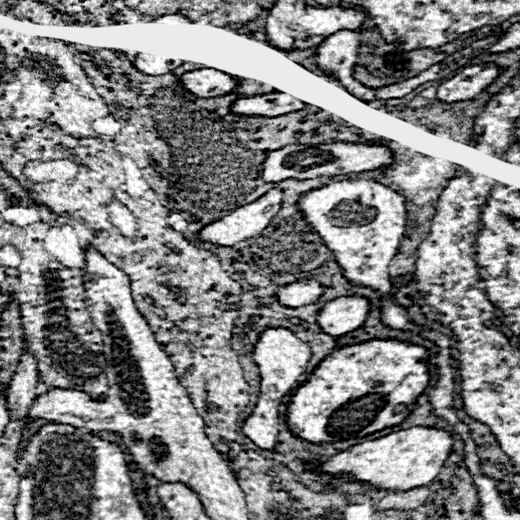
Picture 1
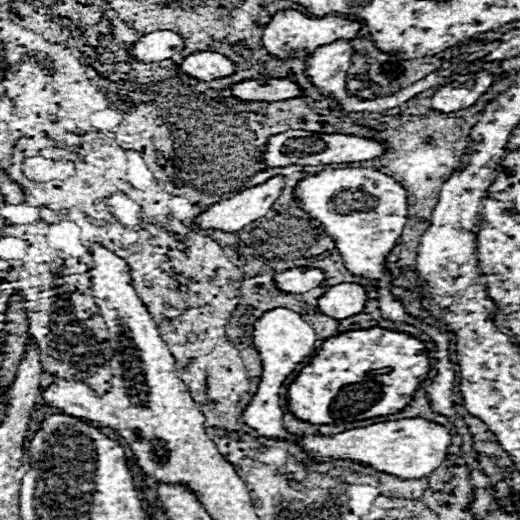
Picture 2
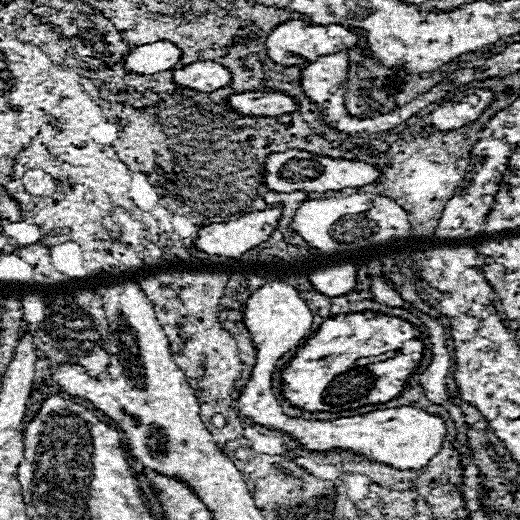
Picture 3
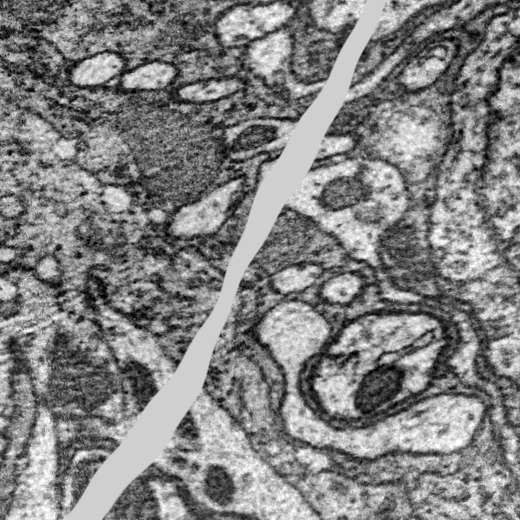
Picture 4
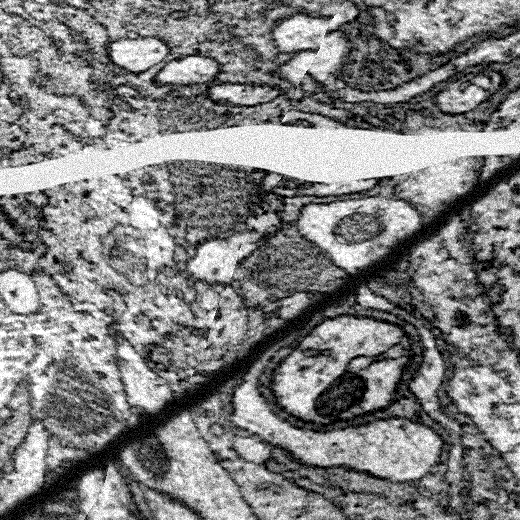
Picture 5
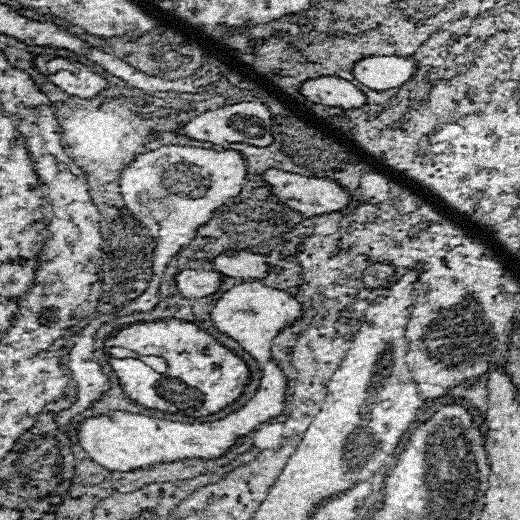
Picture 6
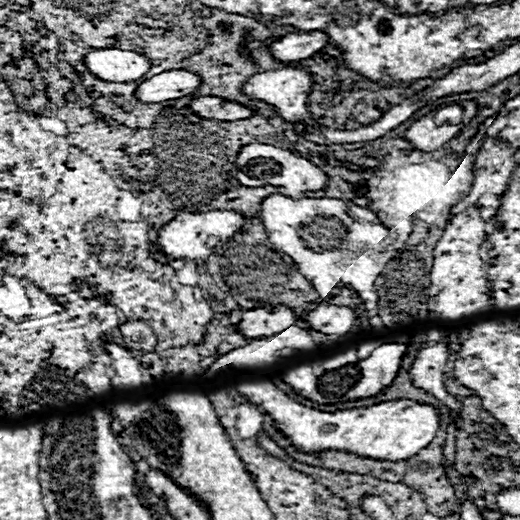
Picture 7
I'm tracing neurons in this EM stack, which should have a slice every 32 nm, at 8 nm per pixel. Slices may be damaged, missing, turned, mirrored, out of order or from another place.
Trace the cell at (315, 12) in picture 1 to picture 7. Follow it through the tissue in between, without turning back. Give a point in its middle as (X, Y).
(293, 48)

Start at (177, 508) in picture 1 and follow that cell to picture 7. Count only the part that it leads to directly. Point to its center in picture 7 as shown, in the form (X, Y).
(195, 519)

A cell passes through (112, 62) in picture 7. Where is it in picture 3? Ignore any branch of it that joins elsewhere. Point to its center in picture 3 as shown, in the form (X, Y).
(155, 57)

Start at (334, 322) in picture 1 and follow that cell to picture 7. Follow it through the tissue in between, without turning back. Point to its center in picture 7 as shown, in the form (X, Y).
(327, 320)

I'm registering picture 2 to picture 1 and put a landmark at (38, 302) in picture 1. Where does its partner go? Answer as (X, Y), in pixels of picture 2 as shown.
(43, 288)

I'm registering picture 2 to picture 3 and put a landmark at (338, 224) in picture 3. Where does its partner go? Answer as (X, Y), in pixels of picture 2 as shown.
(333, 195)

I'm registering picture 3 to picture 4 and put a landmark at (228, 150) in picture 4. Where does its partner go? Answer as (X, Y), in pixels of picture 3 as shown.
(265, 178)

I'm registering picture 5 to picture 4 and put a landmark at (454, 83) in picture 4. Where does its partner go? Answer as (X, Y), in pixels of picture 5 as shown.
(491, 115)

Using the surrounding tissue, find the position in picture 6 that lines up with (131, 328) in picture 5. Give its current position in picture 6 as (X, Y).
(404, 253)

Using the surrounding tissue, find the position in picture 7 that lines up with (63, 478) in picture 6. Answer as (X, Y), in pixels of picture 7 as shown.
(458, 463)

